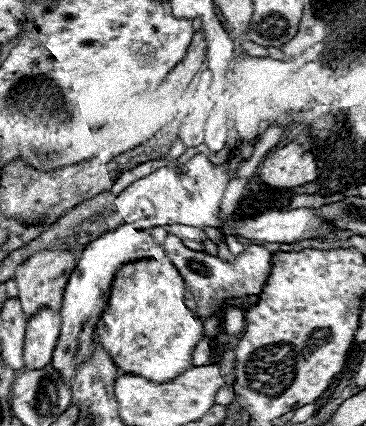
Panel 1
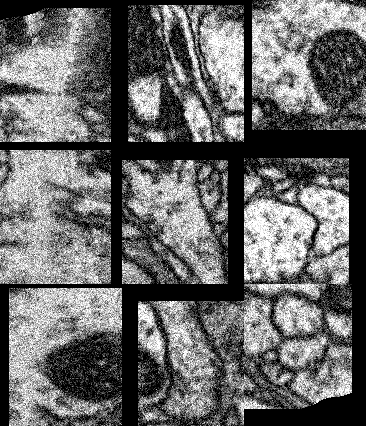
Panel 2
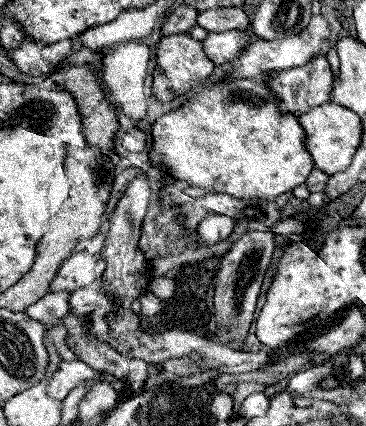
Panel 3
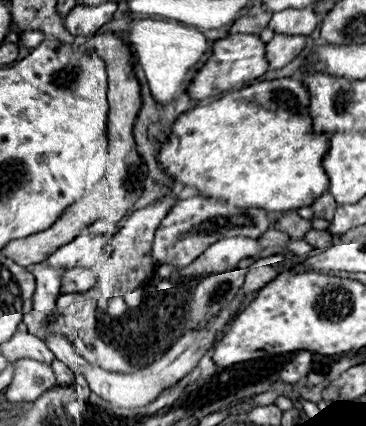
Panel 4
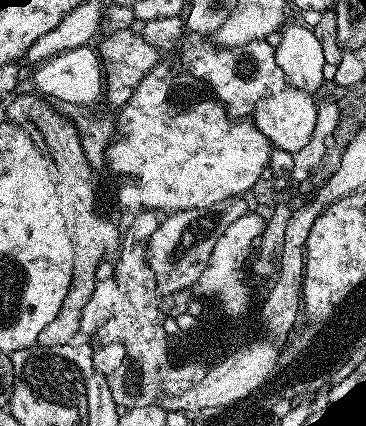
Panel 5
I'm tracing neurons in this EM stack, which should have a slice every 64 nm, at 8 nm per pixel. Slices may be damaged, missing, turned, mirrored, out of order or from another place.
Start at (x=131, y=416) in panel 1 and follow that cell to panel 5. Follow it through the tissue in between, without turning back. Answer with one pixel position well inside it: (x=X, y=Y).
(x=287, y=119)

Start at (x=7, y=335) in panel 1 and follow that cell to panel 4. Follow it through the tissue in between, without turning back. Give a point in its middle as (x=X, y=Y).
(x=303, y=21)

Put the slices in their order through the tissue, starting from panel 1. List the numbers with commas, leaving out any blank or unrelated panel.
1, 2, 3, 4, 5

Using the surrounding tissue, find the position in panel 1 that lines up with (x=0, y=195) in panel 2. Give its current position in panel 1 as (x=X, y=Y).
(x=231, y=42)

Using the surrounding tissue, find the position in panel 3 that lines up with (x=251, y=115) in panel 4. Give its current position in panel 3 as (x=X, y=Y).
(x=215, y=116)

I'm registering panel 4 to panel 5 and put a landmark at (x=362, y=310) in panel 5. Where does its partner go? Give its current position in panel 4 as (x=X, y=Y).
(x=275, y=370)

